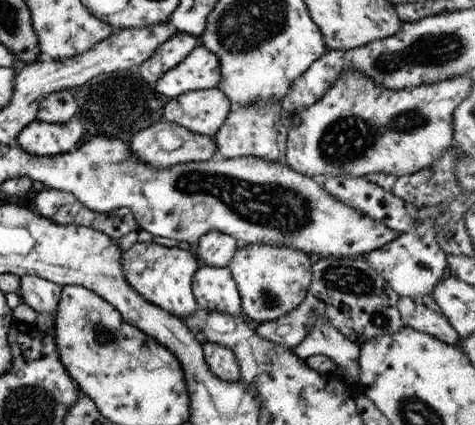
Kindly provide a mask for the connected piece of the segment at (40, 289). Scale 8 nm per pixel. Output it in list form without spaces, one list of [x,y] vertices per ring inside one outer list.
[[[18,275],[19,298],[36,314],[47,313],[56,316],[61,295],[61,286],[36,275]]]

